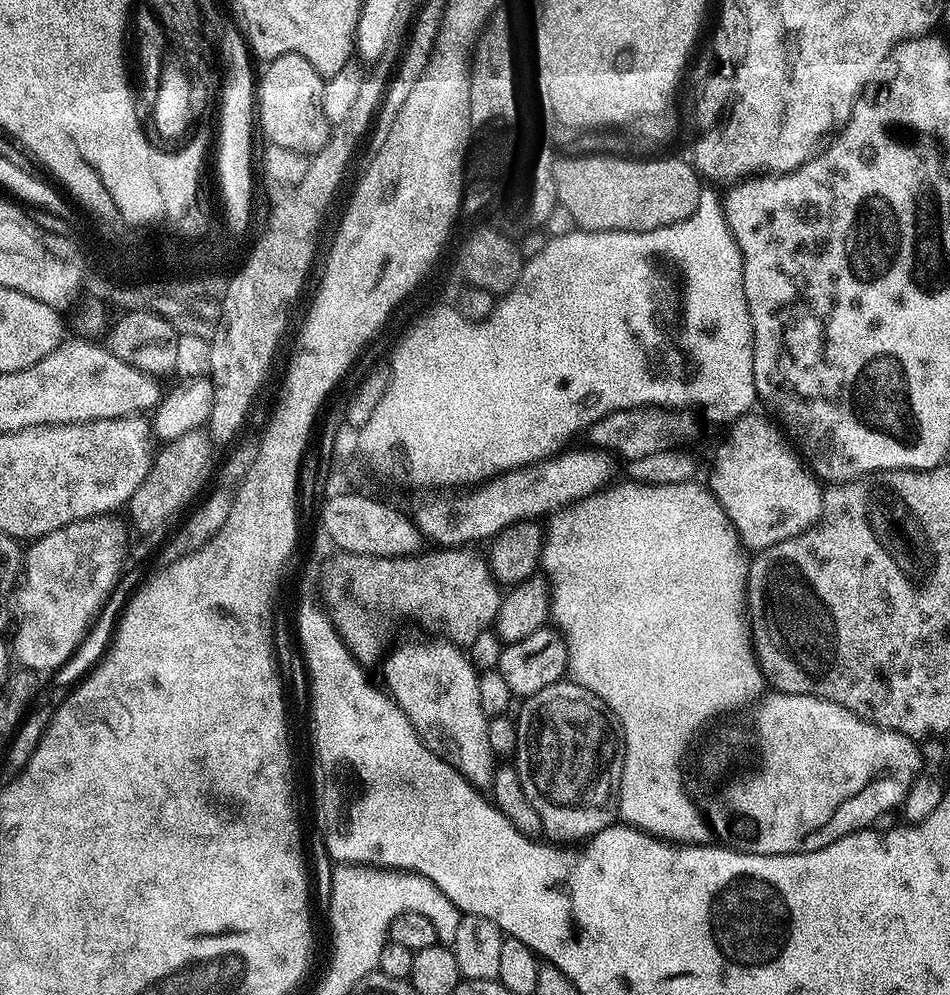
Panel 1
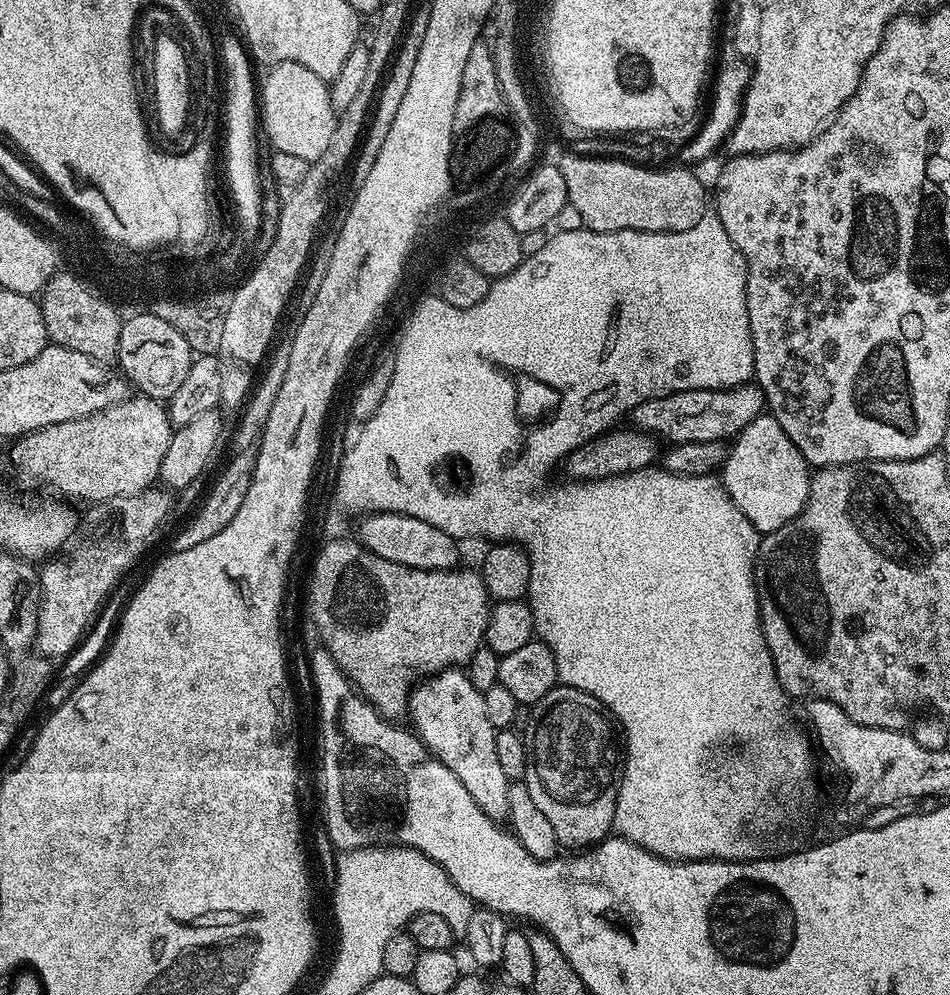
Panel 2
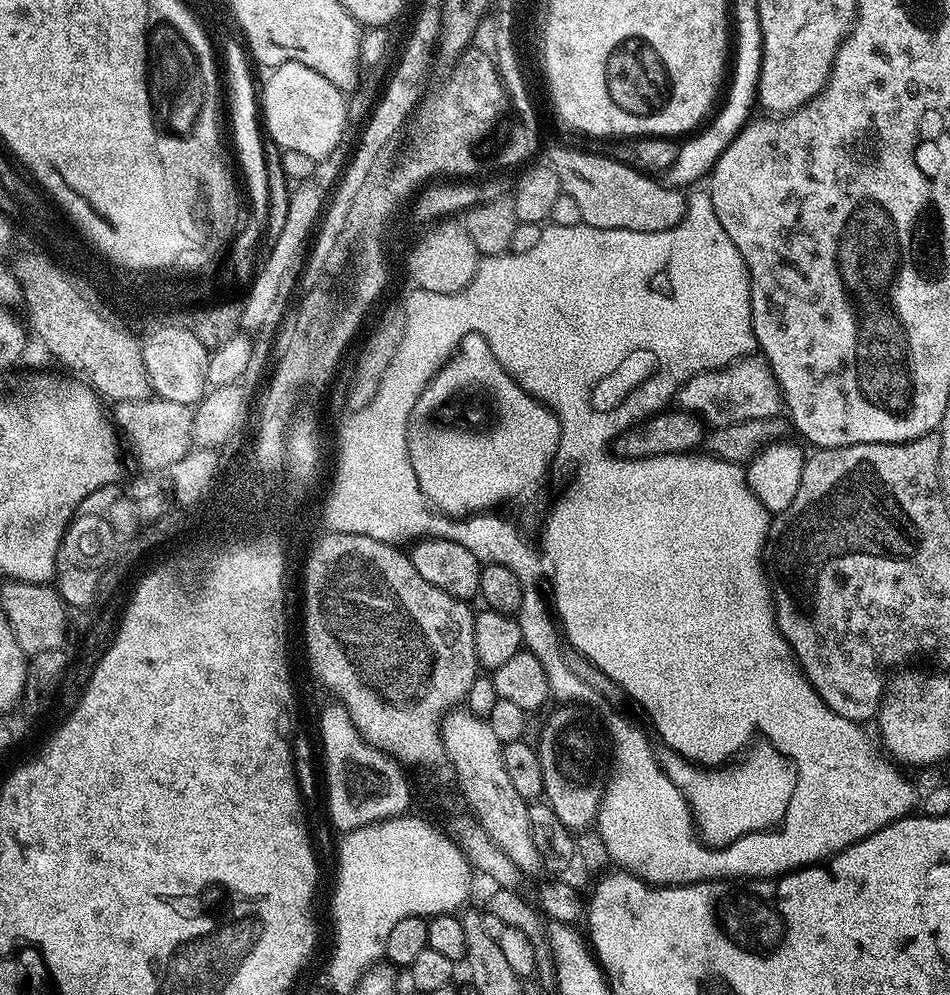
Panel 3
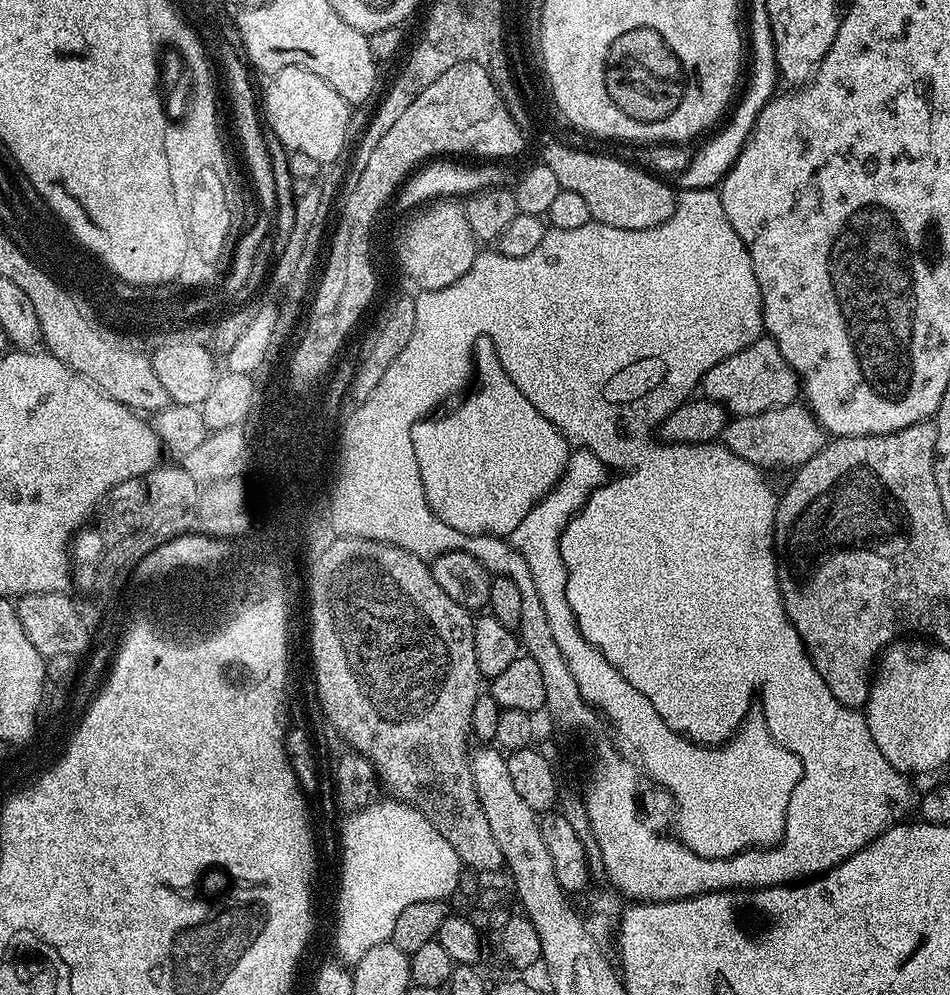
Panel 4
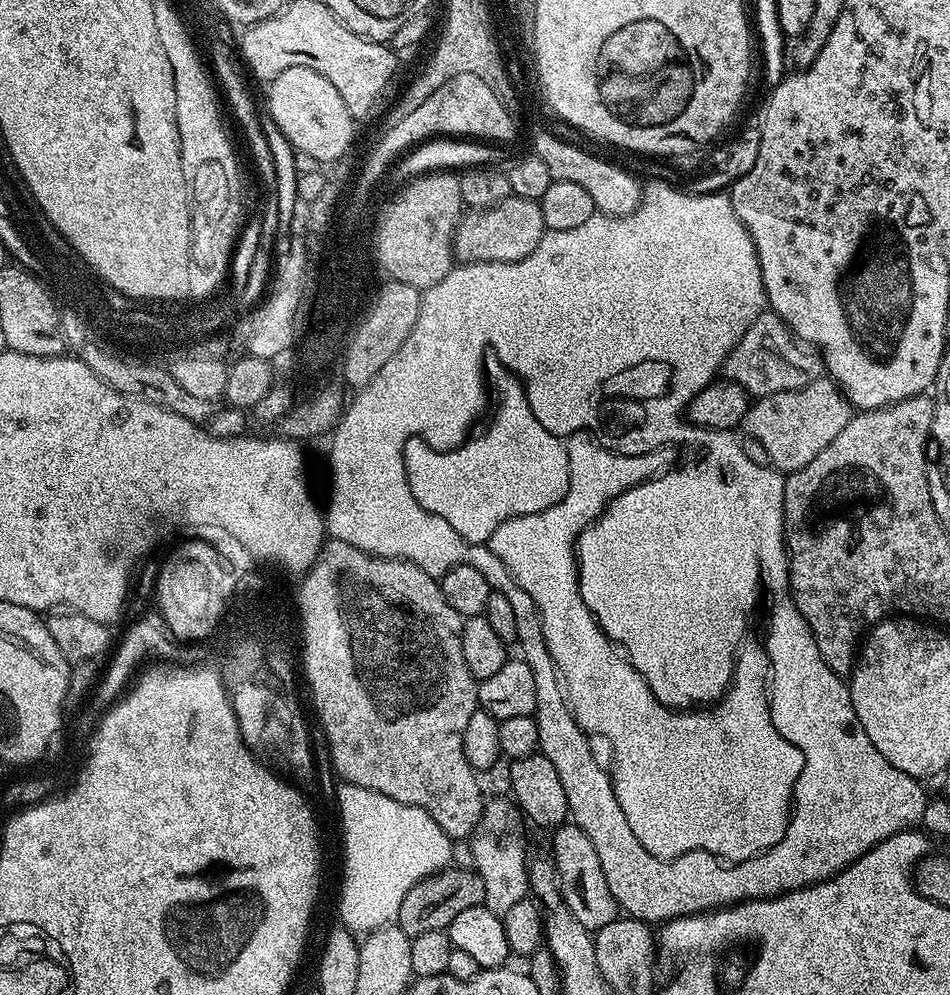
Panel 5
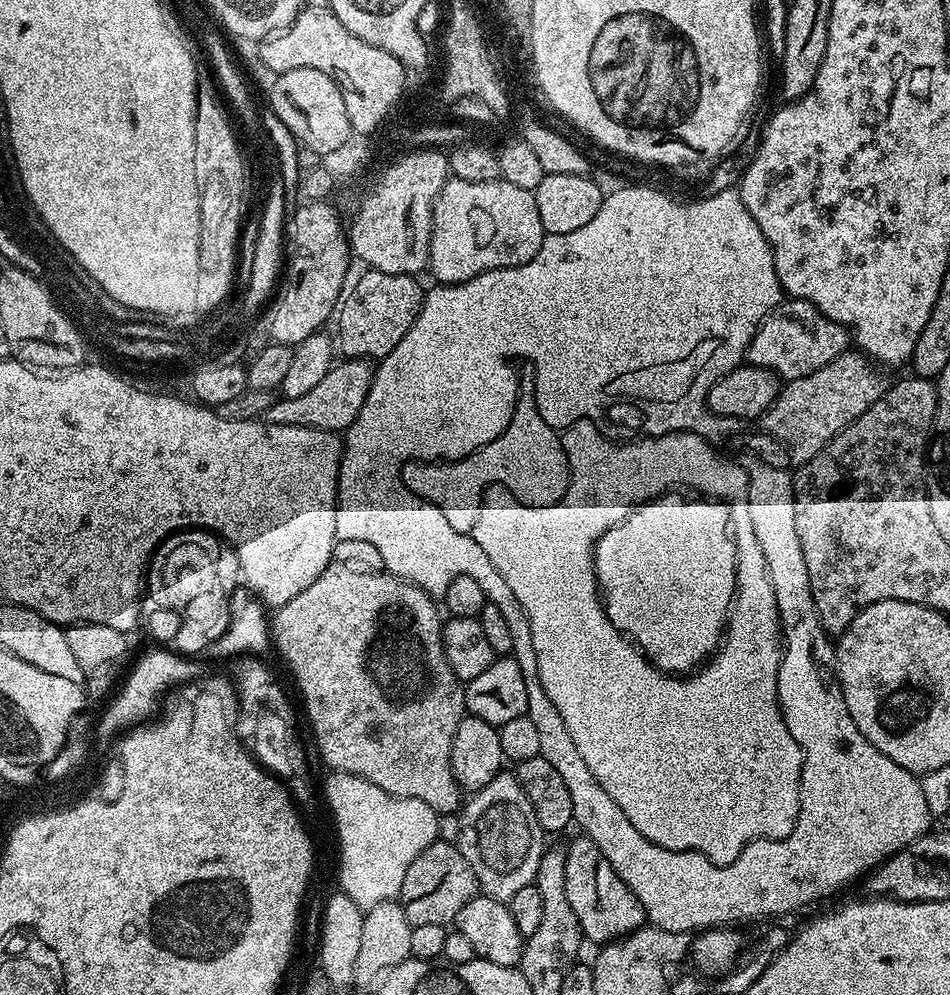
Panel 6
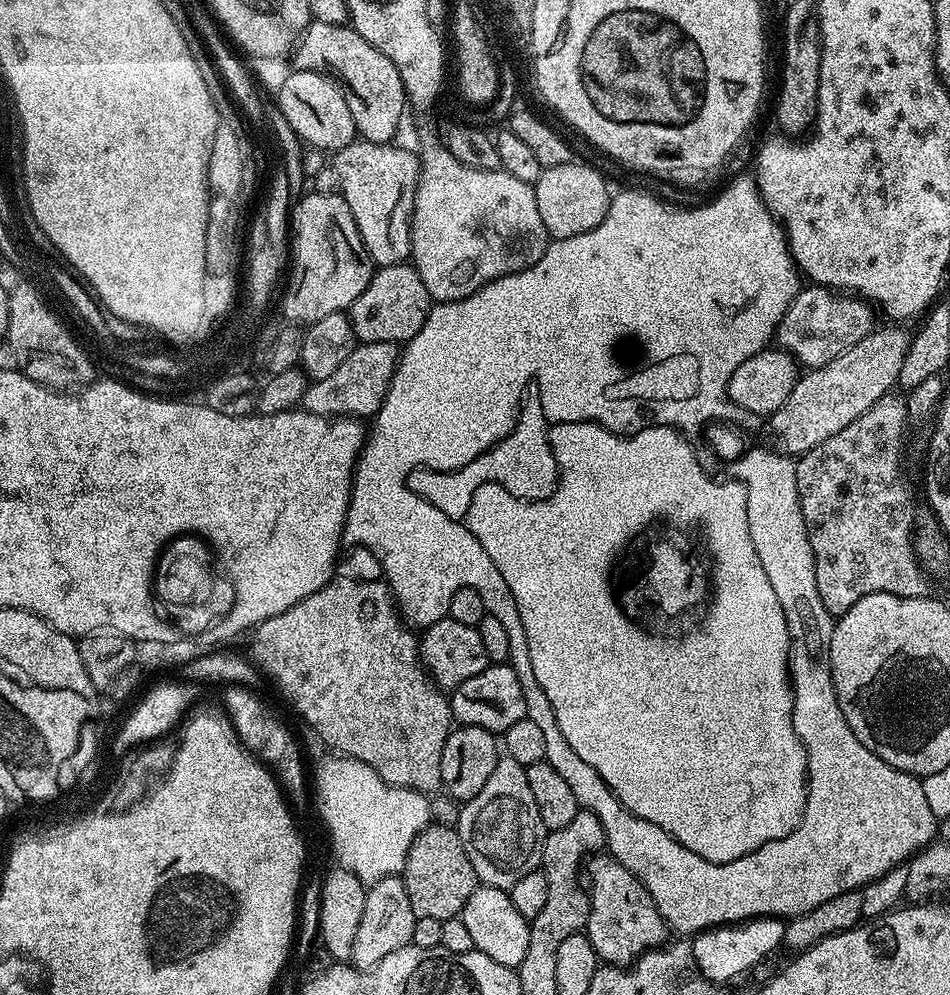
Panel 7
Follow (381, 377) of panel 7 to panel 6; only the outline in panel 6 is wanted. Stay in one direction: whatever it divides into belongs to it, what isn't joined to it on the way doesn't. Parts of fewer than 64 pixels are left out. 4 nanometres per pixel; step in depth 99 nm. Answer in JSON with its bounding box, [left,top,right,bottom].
[263,358,374,433]

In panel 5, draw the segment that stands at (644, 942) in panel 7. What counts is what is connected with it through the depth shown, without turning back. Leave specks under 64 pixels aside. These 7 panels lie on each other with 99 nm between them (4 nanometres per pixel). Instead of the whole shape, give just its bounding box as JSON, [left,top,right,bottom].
[550,822,618,930]

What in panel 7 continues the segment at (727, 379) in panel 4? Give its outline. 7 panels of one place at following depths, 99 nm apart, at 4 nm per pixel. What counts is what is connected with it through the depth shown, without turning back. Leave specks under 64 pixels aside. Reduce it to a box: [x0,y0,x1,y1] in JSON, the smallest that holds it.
[774,286,873,370]

